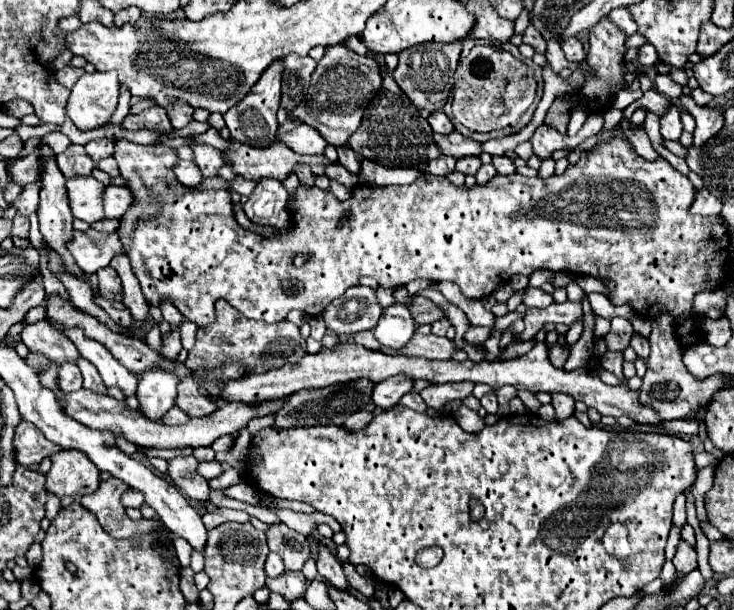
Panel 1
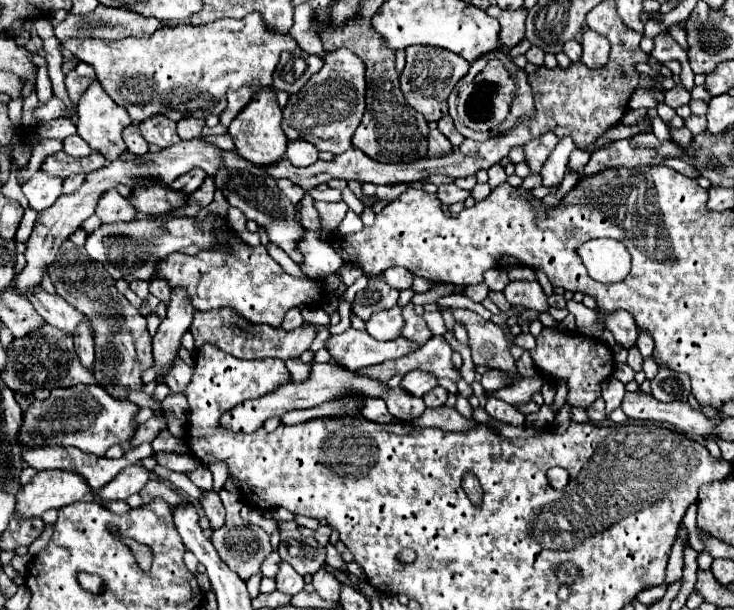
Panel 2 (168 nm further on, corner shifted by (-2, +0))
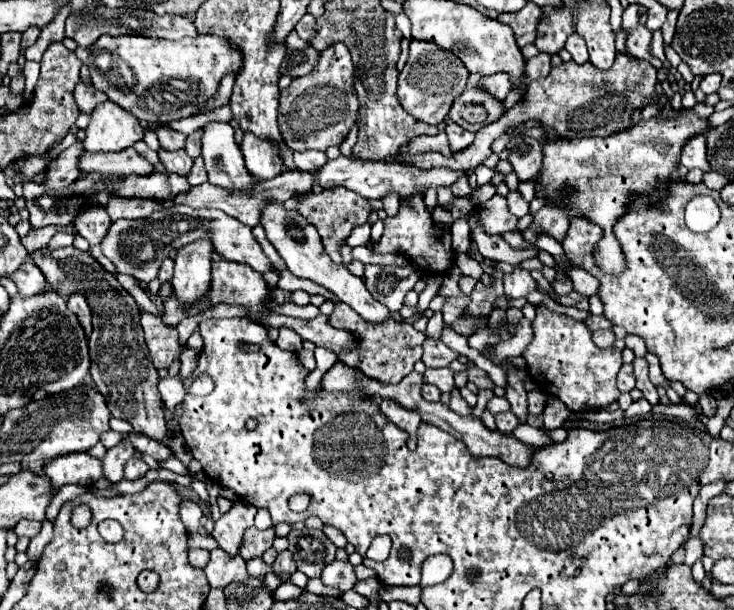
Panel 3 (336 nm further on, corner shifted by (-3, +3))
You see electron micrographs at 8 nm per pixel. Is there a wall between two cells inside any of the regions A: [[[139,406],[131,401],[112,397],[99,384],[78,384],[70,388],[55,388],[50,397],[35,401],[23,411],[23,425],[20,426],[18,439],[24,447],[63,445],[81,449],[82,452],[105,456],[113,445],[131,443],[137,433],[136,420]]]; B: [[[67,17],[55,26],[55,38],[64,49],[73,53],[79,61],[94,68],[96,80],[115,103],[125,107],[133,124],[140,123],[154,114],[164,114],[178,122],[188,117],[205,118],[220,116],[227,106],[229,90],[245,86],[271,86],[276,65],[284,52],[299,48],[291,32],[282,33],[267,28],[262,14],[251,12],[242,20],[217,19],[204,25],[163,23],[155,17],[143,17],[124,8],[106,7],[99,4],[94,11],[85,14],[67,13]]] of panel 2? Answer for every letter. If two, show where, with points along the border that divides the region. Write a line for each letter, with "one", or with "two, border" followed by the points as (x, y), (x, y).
A: one
B: two, border (164, 23), (144, 37), (130, 35), (120, 39), (102, 39), (72, 36), (61, 42)

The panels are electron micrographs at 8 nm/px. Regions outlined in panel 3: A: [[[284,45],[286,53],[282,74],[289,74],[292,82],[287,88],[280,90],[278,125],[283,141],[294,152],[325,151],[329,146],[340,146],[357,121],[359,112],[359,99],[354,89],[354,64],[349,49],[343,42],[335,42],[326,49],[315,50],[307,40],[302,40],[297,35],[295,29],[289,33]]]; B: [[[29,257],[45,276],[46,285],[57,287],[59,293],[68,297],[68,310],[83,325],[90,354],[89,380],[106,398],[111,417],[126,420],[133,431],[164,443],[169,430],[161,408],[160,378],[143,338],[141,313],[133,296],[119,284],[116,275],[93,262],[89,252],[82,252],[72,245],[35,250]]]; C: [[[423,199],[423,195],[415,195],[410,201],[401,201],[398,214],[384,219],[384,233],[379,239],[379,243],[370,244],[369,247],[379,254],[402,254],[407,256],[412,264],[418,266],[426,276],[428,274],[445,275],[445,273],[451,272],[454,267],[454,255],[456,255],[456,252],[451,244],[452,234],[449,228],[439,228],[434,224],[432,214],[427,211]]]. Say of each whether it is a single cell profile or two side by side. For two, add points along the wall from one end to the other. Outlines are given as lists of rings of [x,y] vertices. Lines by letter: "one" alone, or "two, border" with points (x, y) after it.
A: two, border (320, 50), (310, 72), (292, 78)
B: two, border (67, 296), (71, 292), (79, 290), (86, 299), (91, 311), (91, 333), (89, 337)
C: one

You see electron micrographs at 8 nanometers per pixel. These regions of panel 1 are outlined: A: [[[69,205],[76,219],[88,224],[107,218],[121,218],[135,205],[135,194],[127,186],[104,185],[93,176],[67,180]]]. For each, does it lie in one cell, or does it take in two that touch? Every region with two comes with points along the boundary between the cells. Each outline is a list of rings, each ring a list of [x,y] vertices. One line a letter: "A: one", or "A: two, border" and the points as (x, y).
A: two, border (105, 187), (101, 197), (105, 216)

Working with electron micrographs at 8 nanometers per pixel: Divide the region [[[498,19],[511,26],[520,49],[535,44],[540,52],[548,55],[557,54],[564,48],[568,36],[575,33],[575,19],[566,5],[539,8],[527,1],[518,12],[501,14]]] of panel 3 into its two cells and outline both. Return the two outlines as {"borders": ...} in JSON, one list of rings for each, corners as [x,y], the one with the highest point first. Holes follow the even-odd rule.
{"borders":[[[[527,1],[525,7],[518,12],[501,14],[498,19],[499,22],[511,26],[516,42],[521,49],[528,44],[534,44],[542,14],[542,8]]],[[[568,6],[542,8],[542,20],[538,25],[537,49],[548,55],[557,54],[564,48],[569,35],[575,33],[575,19]]]]}

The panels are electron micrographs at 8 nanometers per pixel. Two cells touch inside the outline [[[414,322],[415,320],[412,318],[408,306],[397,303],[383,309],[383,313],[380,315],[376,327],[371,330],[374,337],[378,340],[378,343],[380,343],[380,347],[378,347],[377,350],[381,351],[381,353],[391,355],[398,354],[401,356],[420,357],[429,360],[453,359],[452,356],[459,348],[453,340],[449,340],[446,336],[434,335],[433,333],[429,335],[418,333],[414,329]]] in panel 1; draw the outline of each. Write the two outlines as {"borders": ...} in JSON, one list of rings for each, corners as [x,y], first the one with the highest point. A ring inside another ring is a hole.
{"borders":[[[[393,304],[380,315],[378,323],[371,332],[378,343],[389,349],[400,349],[416,331],[415,320],[412,318],[408,306]]],[[[415,331],[411,338],[405,342],[404,347],[394,350],[380,344],[377,350],[391,355],[398,354],[429,360],[448,360],[453,359],[452,356],[458,348],[453,340],[449,340],[446,336],[437,336],[433,333],[424,335]]]]}

